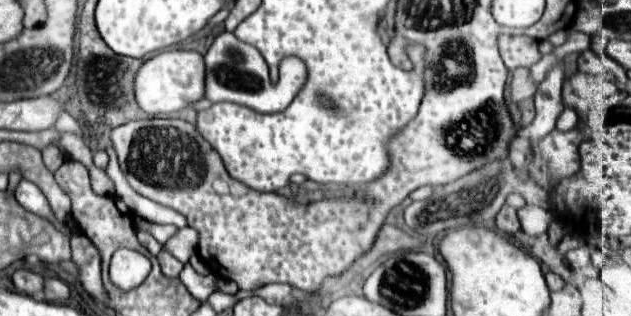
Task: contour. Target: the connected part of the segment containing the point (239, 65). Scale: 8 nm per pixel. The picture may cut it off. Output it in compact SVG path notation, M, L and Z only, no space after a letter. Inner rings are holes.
M222 32L216 36L214 44L204 56L206 62L206 98L210 102L236 102L248 106L256 112L280 112L284 110L296 92L284 92L280 82L272 82L268 74L268 66L262 54L244 42L240 42L232 32Z

